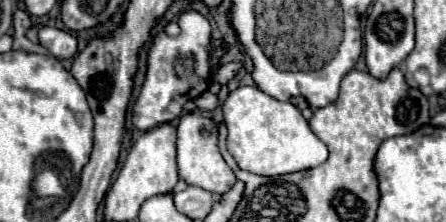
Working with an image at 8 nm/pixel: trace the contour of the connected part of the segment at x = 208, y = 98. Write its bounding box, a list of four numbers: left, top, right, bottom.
[194,90,218,111]

